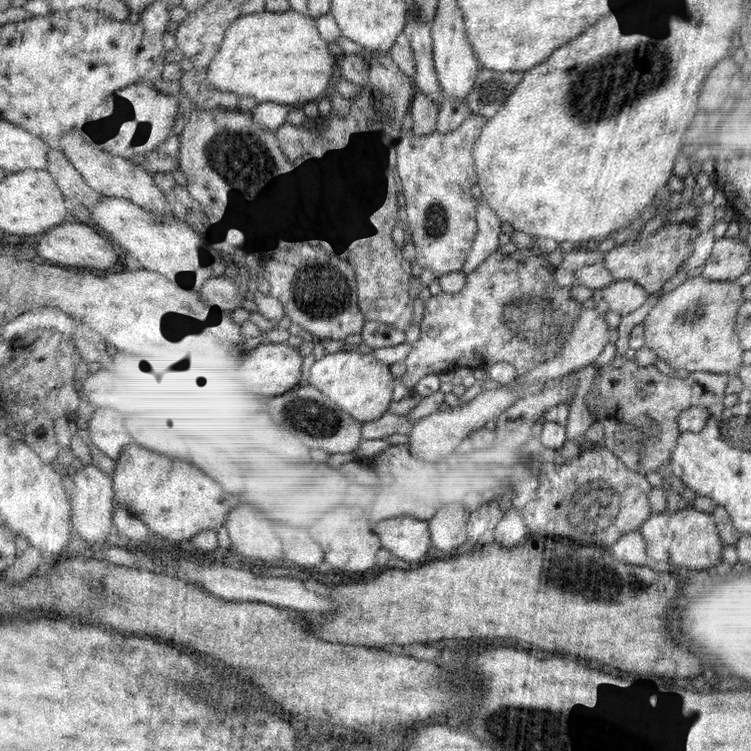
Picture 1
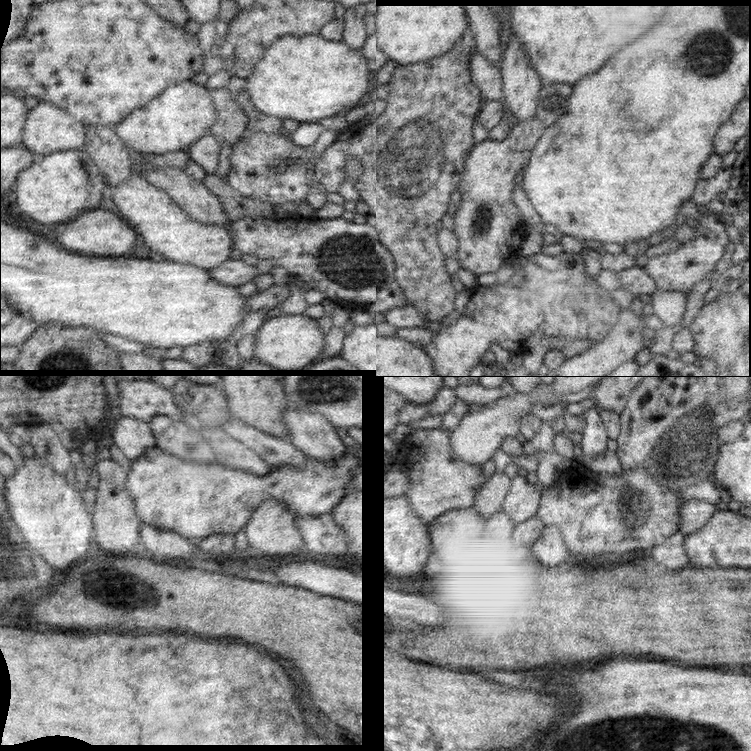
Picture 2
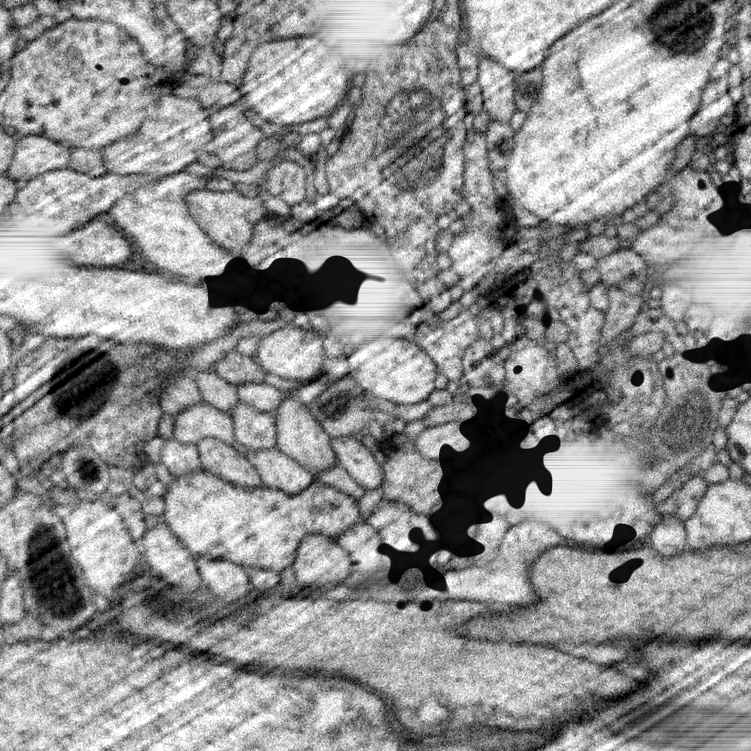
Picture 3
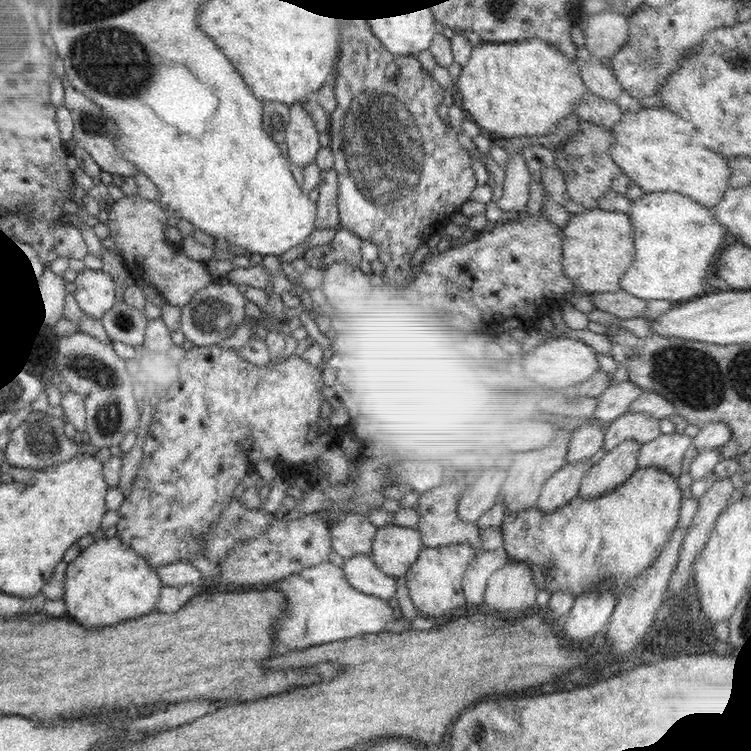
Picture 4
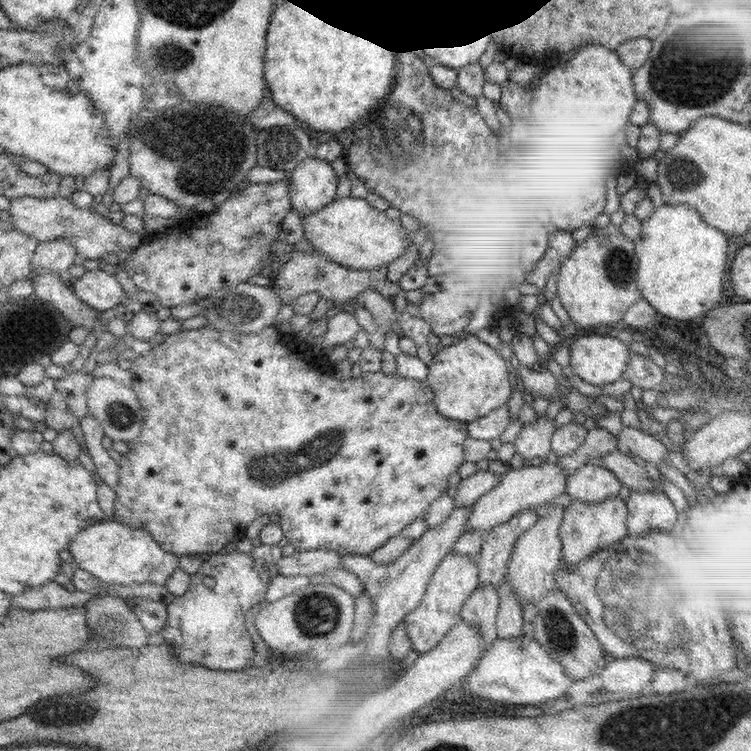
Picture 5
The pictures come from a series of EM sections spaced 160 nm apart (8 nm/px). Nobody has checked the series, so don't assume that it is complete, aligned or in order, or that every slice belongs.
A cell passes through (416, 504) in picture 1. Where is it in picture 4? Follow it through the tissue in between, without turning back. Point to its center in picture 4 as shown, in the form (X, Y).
(440, 527)

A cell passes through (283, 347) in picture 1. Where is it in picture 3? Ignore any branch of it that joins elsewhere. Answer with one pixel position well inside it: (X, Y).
(294, 353)

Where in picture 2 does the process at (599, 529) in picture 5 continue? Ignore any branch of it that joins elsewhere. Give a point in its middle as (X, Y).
(171, 435)

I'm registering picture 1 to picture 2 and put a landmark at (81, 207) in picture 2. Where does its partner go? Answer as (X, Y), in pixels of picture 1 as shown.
(46, 218)

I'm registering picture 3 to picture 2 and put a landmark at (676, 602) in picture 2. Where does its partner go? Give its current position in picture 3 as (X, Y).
(677, 578)

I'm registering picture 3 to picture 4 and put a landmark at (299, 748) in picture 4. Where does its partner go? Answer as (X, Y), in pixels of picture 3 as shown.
(561, 714)

